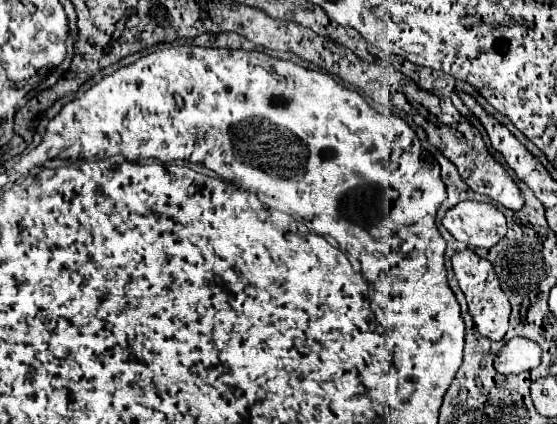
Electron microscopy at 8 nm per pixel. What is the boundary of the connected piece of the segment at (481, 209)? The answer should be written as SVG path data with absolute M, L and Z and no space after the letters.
M475 200L453 206L445 214L443 226L455 240L469 244L469 248L491 248L507 232L503 212L493 204Z

